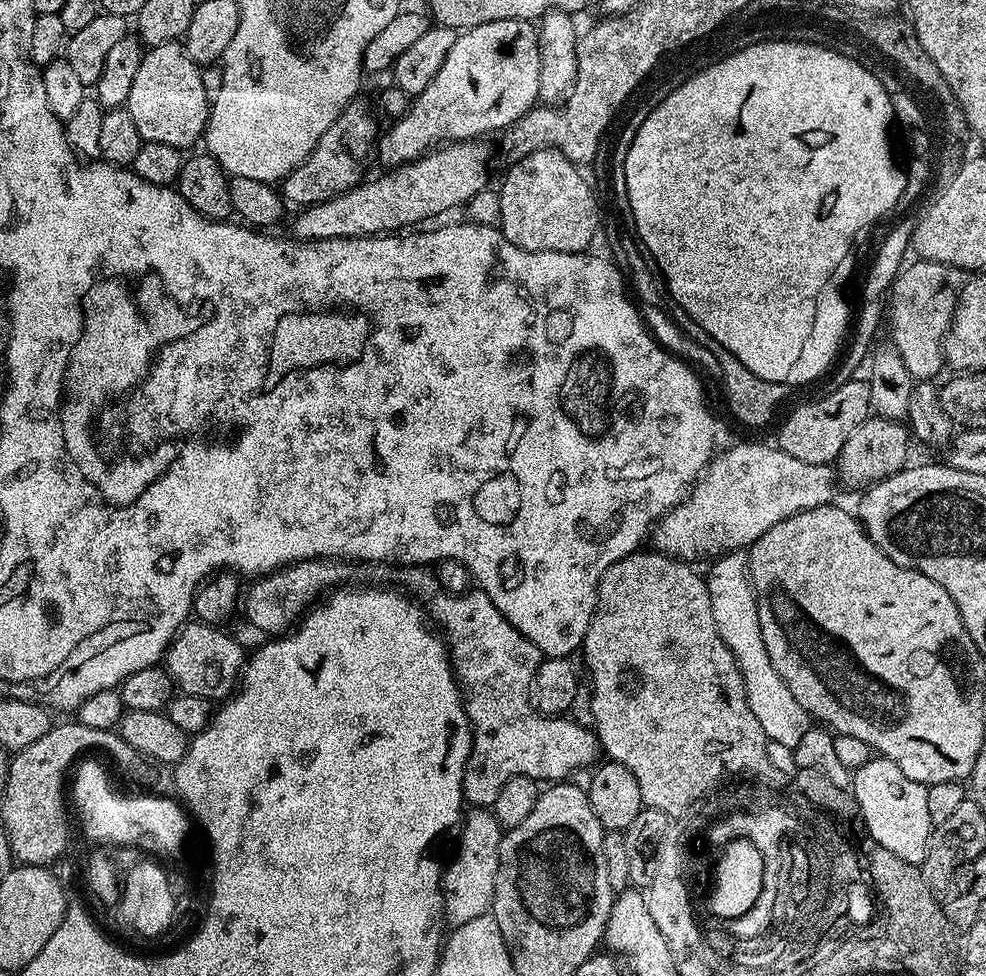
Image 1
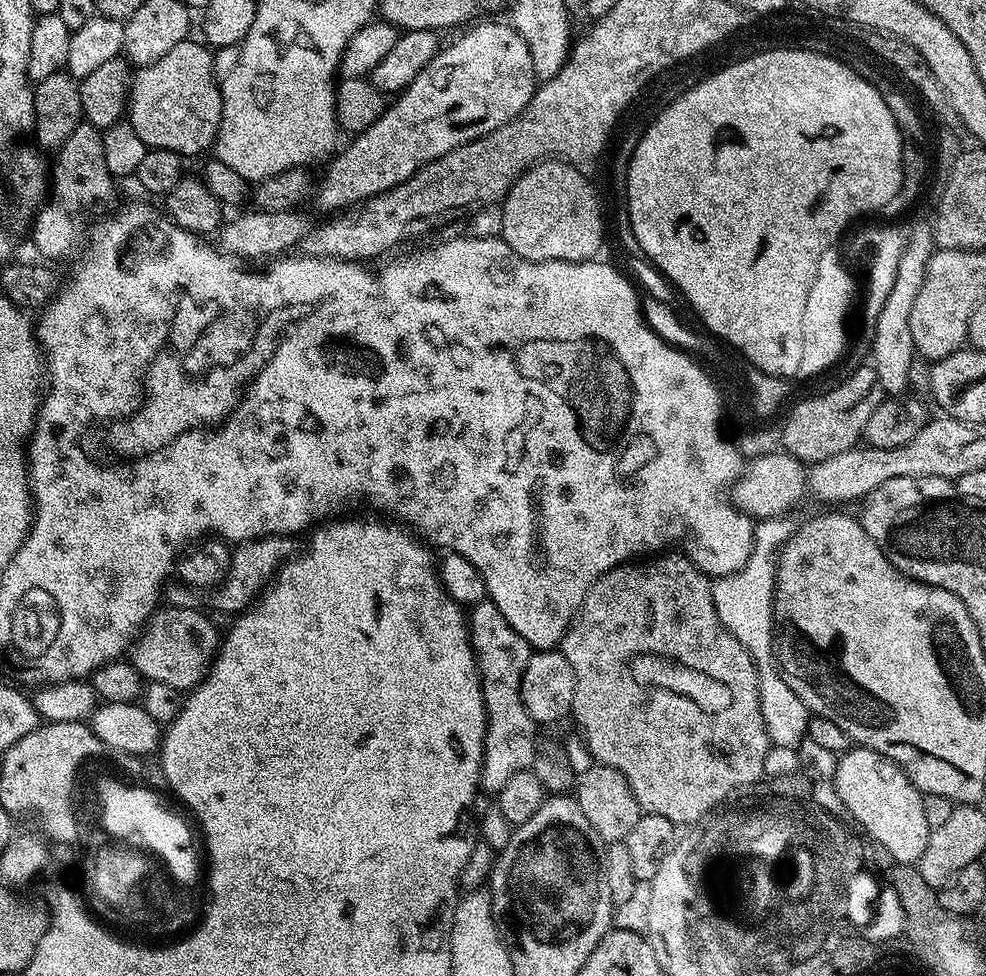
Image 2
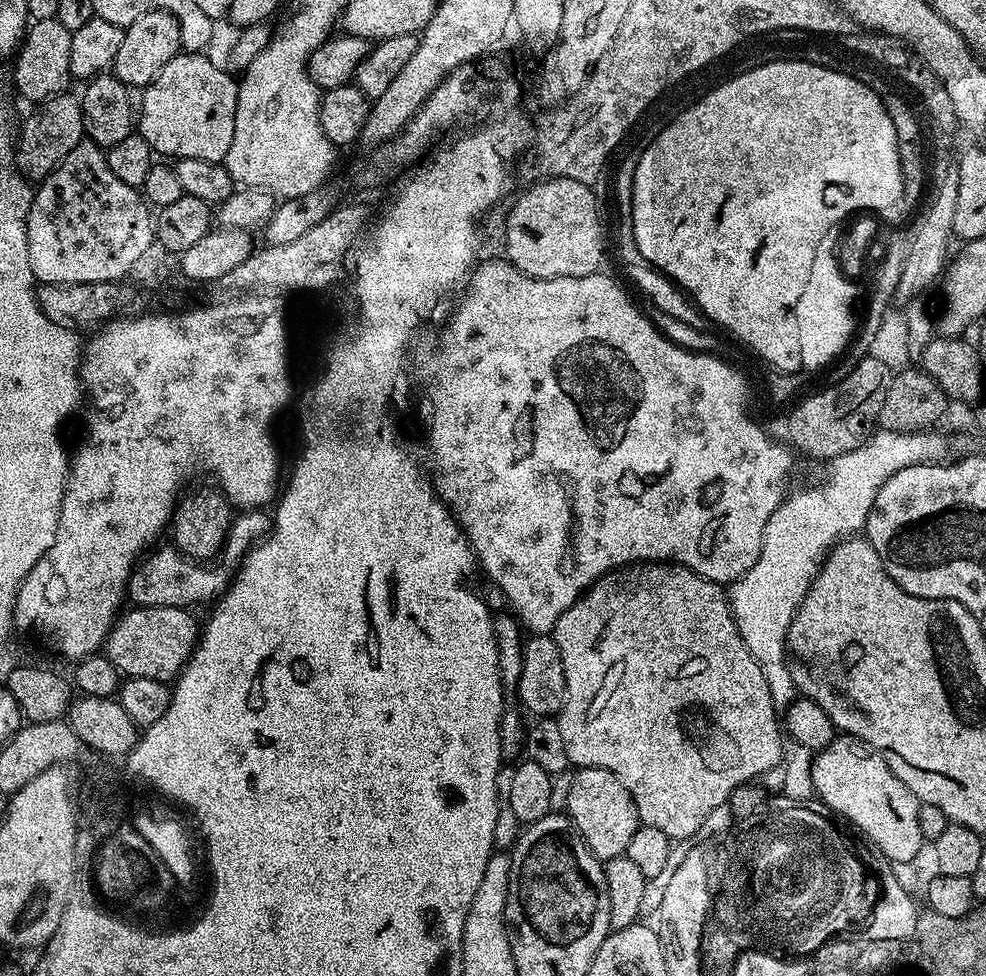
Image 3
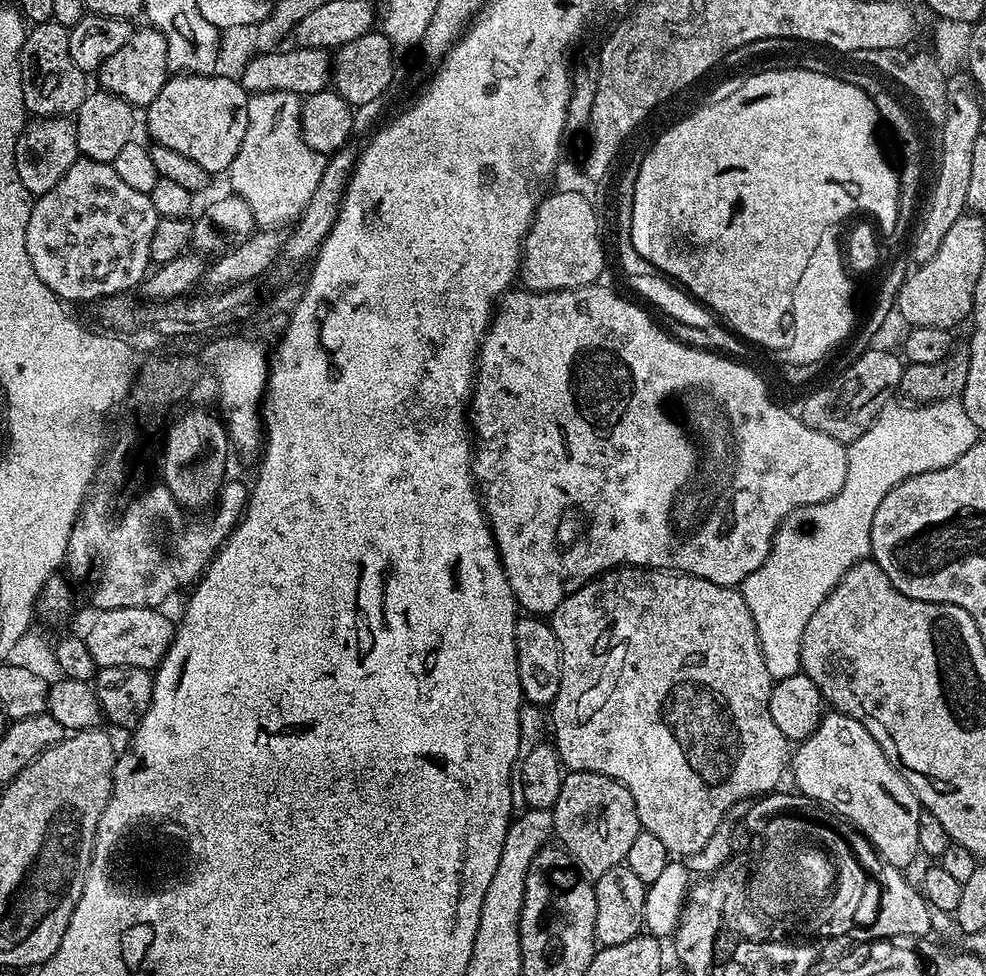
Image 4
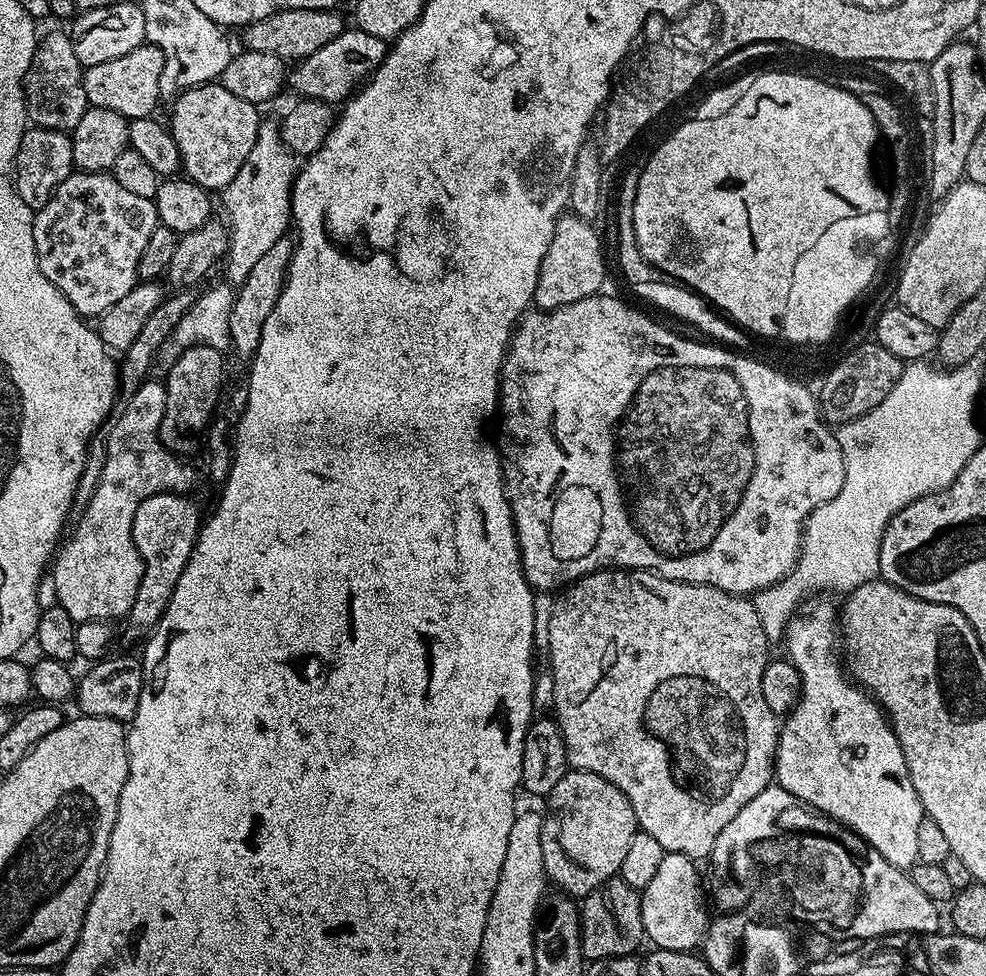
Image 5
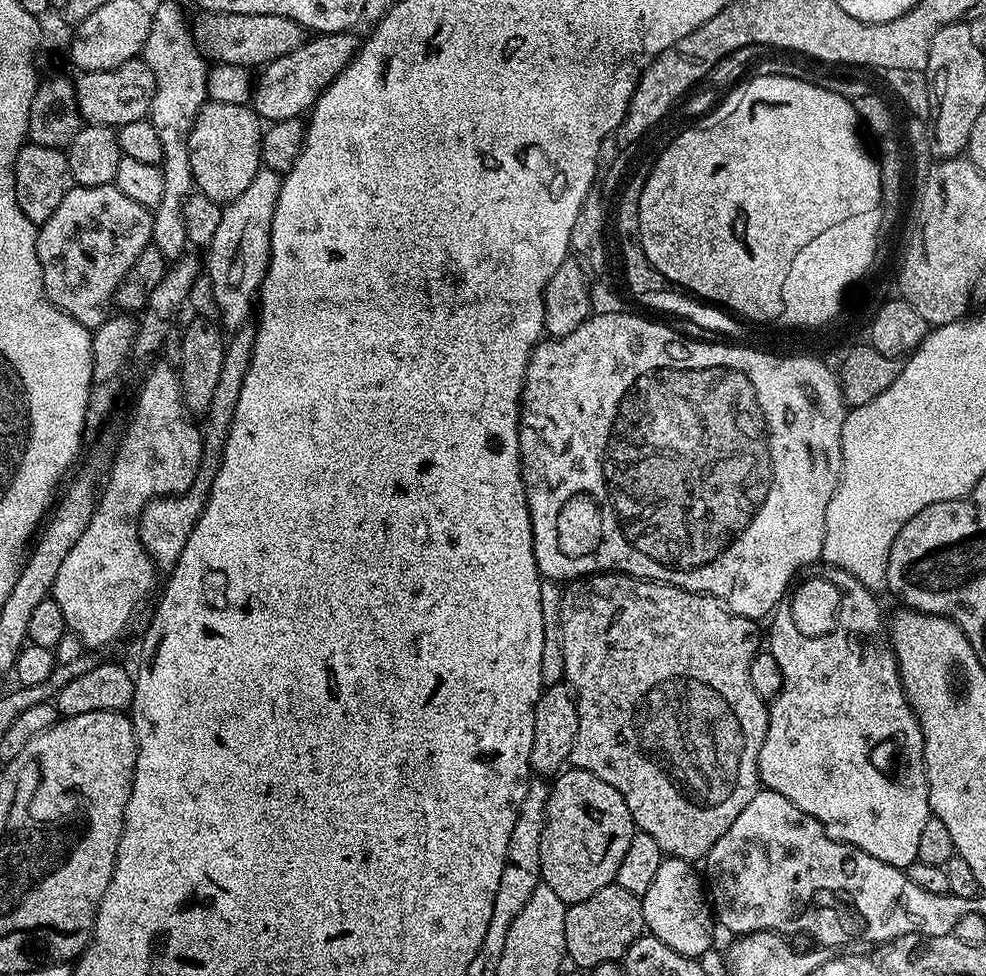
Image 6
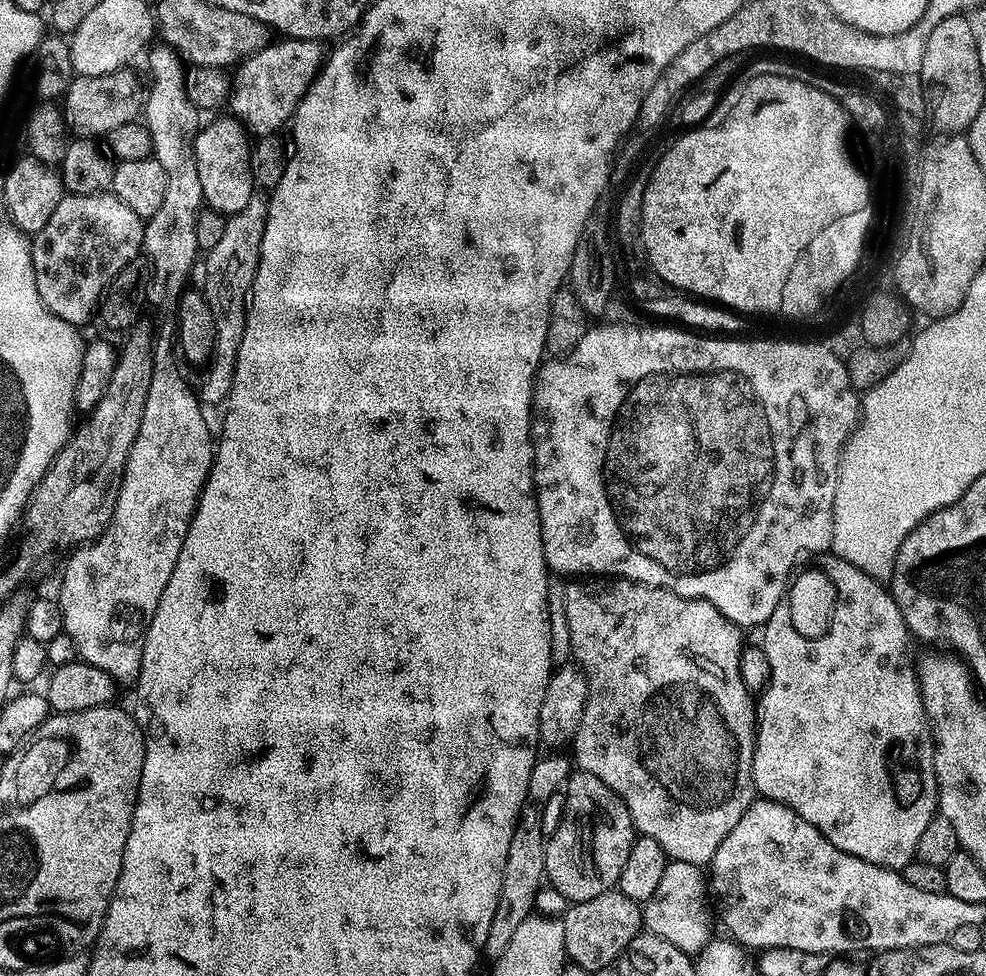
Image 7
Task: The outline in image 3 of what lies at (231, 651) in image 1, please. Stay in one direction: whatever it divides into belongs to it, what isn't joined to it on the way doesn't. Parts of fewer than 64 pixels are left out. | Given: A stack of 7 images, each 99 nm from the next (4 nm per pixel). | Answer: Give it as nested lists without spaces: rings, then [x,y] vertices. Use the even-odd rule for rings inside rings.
[[[142,608],[125,611],[112,625],[107,640],[102,645],[103,655],[116,667],[117,673],[125,677],[154,678],[172,682],[180,675],[180,669],[188,662],[196,649],[198,620],[186,608]]]

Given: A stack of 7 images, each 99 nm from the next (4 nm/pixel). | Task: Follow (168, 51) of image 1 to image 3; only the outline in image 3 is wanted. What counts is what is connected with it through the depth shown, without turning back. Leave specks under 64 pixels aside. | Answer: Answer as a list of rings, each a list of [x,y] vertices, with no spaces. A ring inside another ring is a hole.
[[[181,51],[170,58],[170,62],[162,66],[162,74],[142,90],[141,96],[144,97],[138,100],[138,135],[152,147],[157,157],[202,158],[202,162],[218,164],[224,161],[230,150],[230,142],[234,140],[234,112],[238,110],[238,80],[235,75],[231,76],[233,73],[227,67],[219,68],[206,57],[199,52]]]

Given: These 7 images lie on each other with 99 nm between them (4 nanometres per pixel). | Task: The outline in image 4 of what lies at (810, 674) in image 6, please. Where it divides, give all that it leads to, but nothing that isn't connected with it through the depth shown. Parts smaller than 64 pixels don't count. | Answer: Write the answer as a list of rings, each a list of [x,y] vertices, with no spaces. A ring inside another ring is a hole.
[[[835,710],[821,716],[820,725],[816,727],[814,734],[795,745],[790,756],[790,776],[796,779],[795,791],[834,809],[849,824],[863,832],[883,860],[890,862],[895,868],[907,869],[907,864],[918,856],[918,818],[922,811],[920,799],[916,797],[914,790],[910,790],[906,778],[902,778],[900,771],[888,761],[882,746],[874,742],[874,734],[870,734],[870,730],[862,726],[862,722],[843,716]]]

